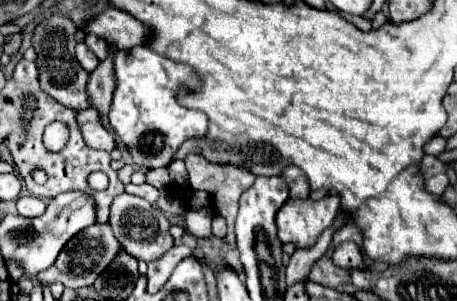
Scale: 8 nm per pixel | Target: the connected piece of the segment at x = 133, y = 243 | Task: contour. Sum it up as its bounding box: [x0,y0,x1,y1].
[109,193,173,261]

